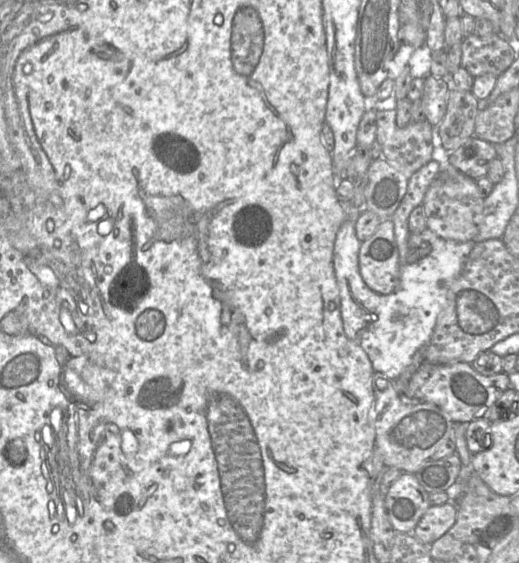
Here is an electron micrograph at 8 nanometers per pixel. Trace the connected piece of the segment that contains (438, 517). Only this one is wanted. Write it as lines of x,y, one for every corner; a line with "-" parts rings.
451,502
431,505
413,530
413,535
426,545
441,538
456,522
457,506

